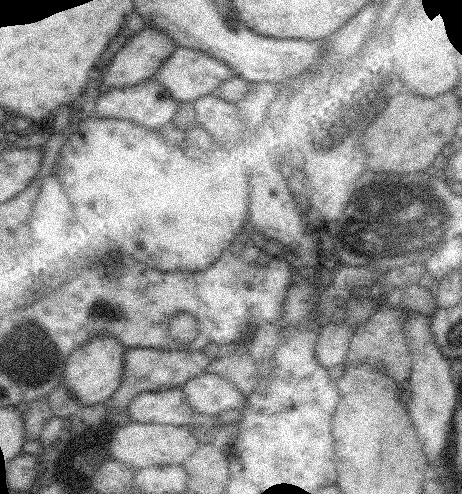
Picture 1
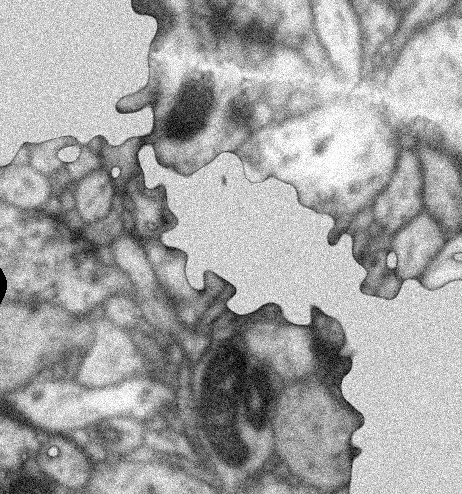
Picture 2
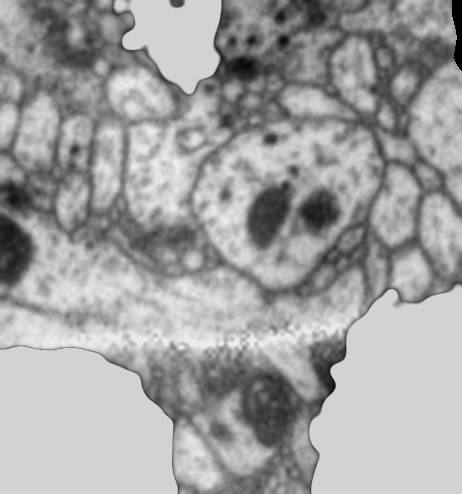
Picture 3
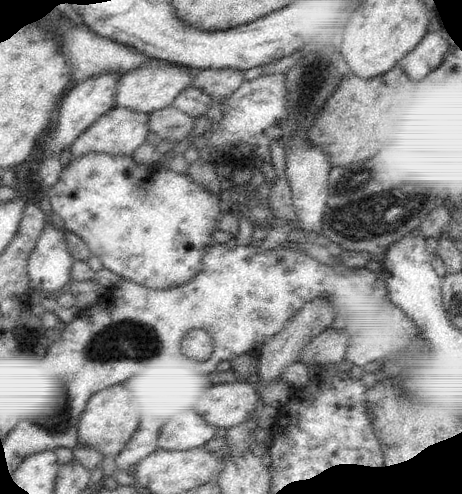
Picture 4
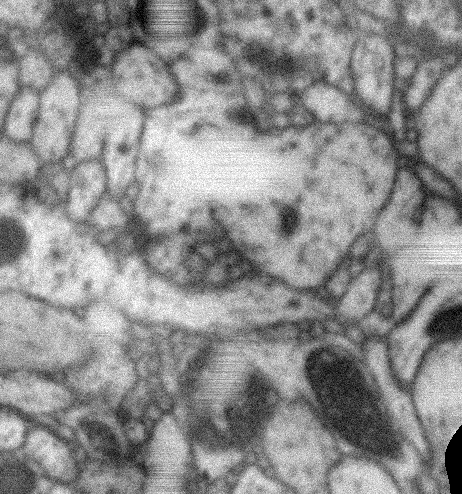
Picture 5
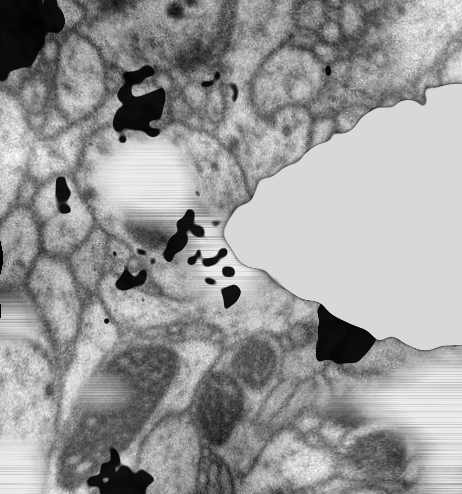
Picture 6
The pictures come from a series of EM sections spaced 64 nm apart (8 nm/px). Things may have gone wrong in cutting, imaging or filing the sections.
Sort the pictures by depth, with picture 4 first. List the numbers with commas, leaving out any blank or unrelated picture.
4, 2, 1, 5, 3, 6

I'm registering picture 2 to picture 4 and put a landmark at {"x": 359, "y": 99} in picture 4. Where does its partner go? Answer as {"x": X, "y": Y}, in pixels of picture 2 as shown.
{"x": 329, "y": 429}

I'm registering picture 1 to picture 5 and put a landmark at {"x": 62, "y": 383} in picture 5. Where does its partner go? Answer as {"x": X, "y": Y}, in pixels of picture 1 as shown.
{"x": 415, "y": 374}

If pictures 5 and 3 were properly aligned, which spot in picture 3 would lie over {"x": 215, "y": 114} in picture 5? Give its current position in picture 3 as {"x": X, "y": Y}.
{"x": 201, "y": 121}

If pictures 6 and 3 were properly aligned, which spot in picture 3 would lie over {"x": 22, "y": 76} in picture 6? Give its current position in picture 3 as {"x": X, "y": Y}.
{"x": 413, "y": 77}

